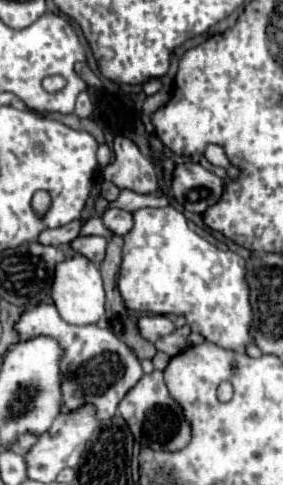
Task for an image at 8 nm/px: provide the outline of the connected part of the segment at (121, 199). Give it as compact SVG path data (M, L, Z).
M121 191L121 195L109 203L109 207L119 207L123 211L137 211L139 207L167 207L170 205L169 197L153 193L153 195L139 195L133 191Z

